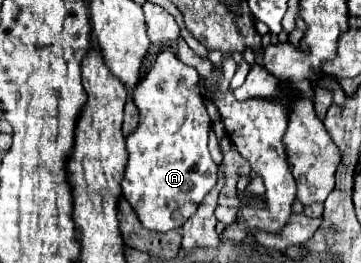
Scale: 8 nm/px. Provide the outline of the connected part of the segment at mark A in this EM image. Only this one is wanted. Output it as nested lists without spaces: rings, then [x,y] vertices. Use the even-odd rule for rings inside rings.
[[[164,51],[158,55],[152,71],[138,83],[132,91],[132,101],[140,111],[140,121],[136,129],[126,139],[128,163],[122,179],[122,197],[132,205],[138,215],[142,227],[156,233],[166,233],[172,229],[180,229],[182,223],[194,215],[198,203],[204,195],[216,185],[216,163],[208,151],[208,127],[210,117],[206,113],[204,101],[200,97],[198,73],[194,67],[184,65],[172,51]]]

